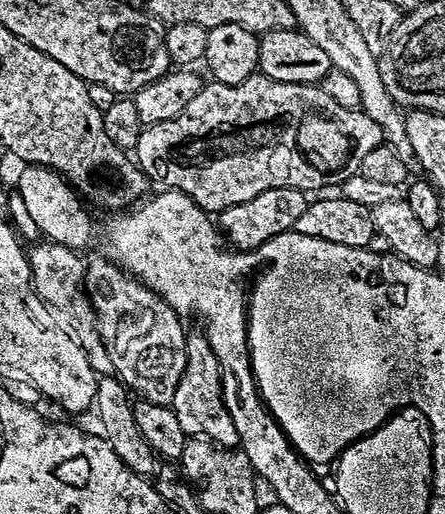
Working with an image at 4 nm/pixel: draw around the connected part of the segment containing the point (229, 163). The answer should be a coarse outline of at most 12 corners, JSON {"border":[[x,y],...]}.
{"border":[[254,75],[142,128],[206,213],[321,189],[382,144],[361,108]]}

